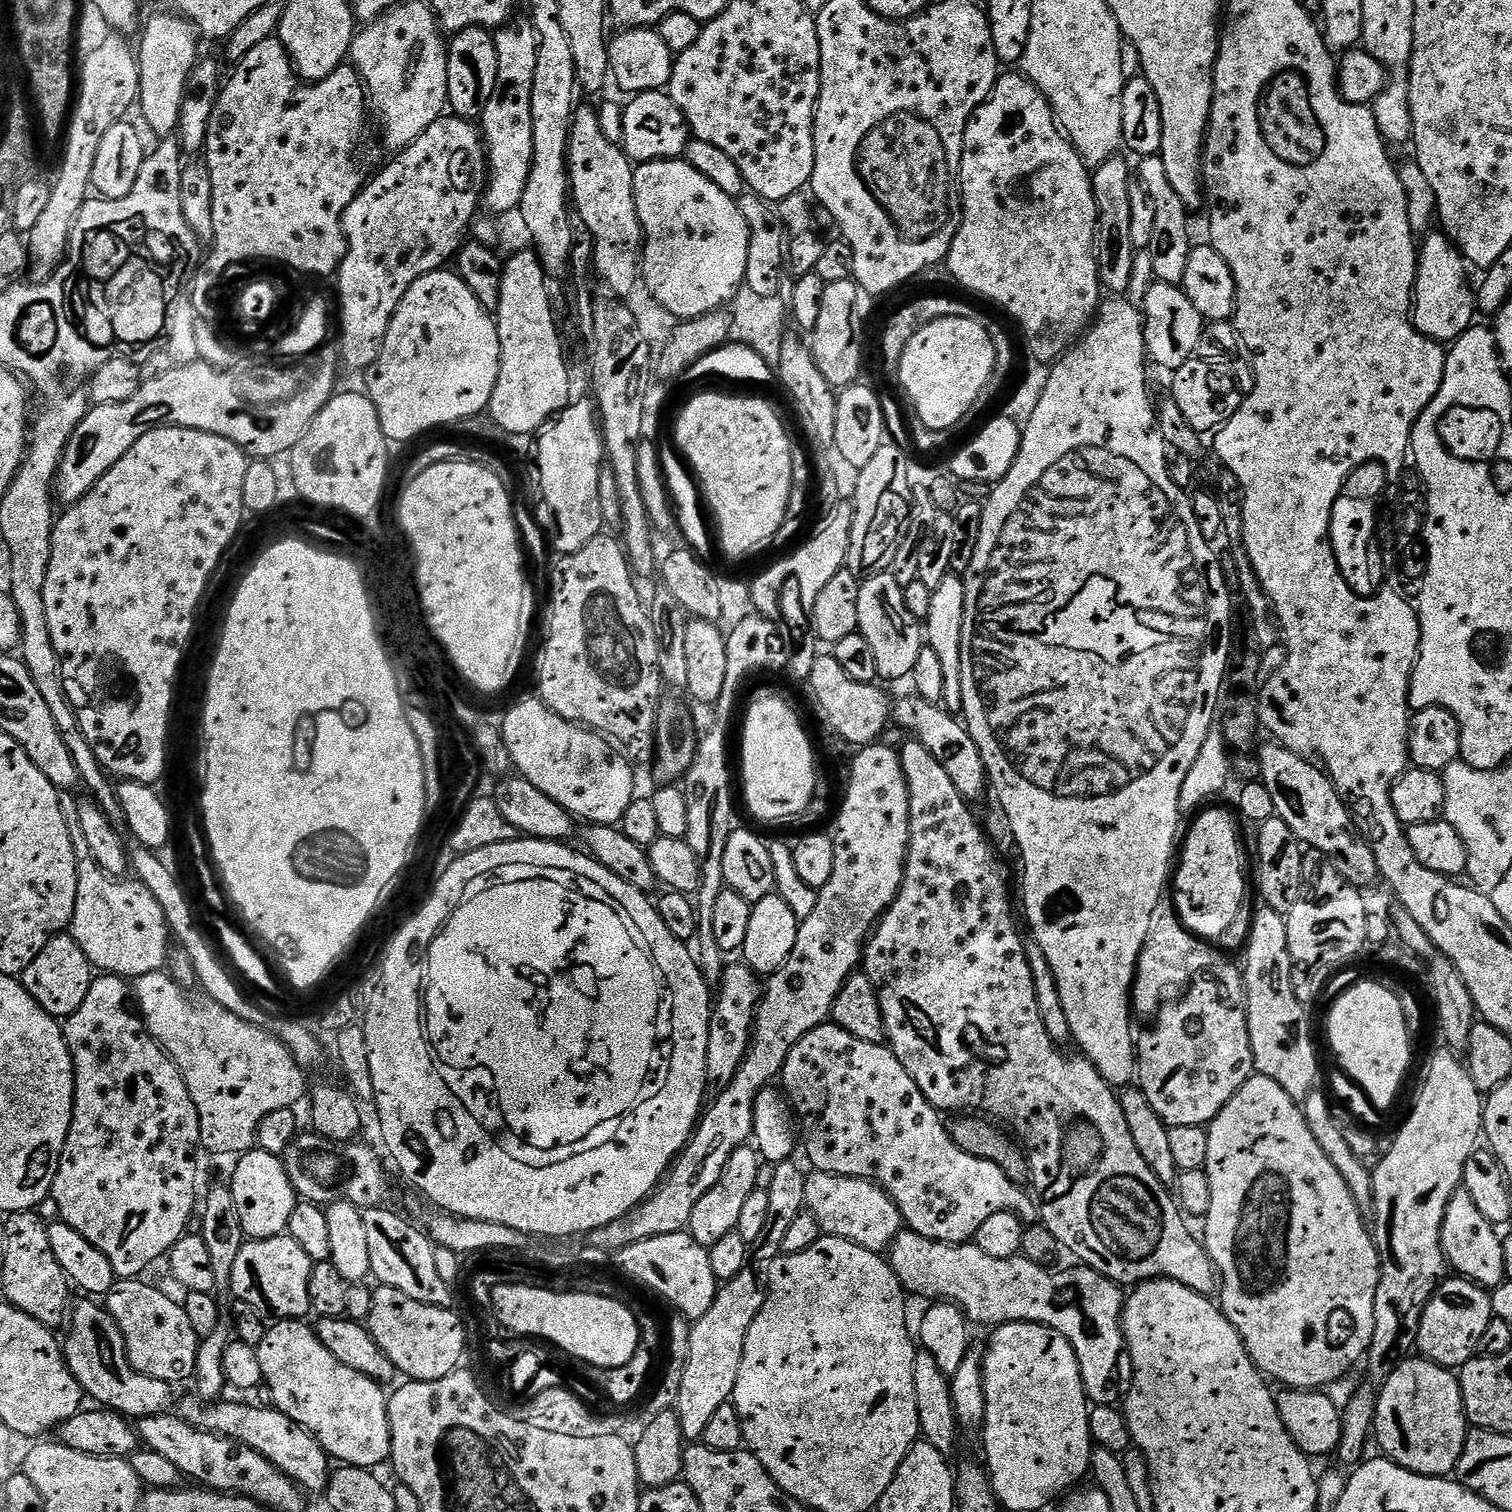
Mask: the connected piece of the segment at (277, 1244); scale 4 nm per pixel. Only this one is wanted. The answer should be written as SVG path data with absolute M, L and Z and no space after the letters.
M285 1234L265 1240L249 1239L242 1246L242 1250L234 1262L234 1274L230 1274L231 1295L237 1300L254 1306L257 1312L261 1314L273 1312L273 1317L276 1318L307 1317L312 1312L310 1274L312 1273L313 1263L310 1254L306 1254L306 1250L302 1250L302 1246L298 1246L298 1242L294 1242L294 1238L290 1235Z

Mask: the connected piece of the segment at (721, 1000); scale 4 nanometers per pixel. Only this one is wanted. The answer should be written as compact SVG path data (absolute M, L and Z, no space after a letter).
M729 963L725 967L724 977L720 980L718 991L720 991L720 996L718 992L714 1000L712 1021L708 1031L706 1070L708 1071L708 1084L716 1087L716 1090L723 1090L727 1088L734 1074L740 1069L744 1053L748 1050L748 1042L752 1039L756 1005L760 1003L762 995L762 984L757 973L753 972L747 964Z

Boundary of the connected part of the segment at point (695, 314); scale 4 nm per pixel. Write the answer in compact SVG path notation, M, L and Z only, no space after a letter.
M684 158L641 164L633 171L632 181L634 202L644 231L642 280L652 296L677 321L696 320L731 305L745 287L746 258L750 250L750 230L746 218L742 218L739 203L730 194L722 194L706 174L698 174Z

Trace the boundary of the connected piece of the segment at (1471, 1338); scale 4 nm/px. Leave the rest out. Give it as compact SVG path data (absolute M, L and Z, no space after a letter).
M1463 1278L1445 1279L1424 1307L1416 1339L1419 1355L1444 1368L1459 1370L1474 1358L1482 1342L1482 1334L1493 1318L1491 1295L1479 1284Z

